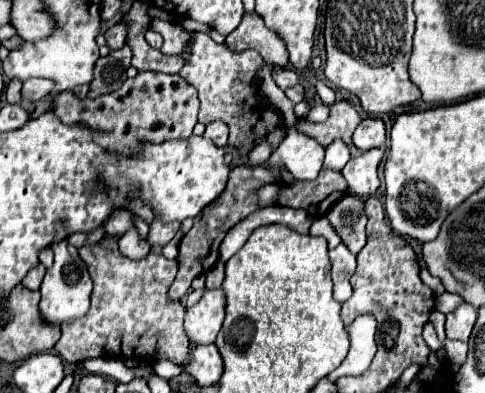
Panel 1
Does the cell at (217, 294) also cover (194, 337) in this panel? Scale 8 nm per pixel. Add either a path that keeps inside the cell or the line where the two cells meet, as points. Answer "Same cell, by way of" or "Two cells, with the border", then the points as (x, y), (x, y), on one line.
Same cell, by way of (199, 324)

